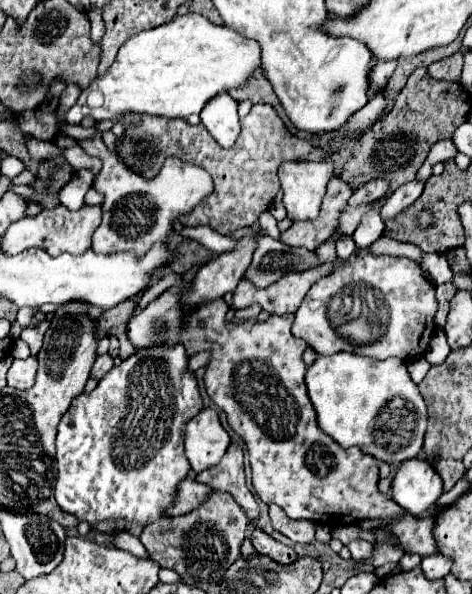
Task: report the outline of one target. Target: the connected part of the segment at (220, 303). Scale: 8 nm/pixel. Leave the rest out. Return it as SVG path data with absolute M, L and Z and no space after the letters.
M182 282L180 286L172 286L162 292L156 300L152 300L140 314L132 316L128 322L128 338L136 350L148 348L150 344L174 346L174 342L182 342L188 350L188 356L198 352L210 352L210 360L204 372L204 386L212 402L226 412L230 428L244 440L252 466L252 486L258 498L266 504L278 504L288 518L292 520L310 520L326 526L346 526L356 524L366 518L386 518L386 516L404 516L402 520L388 526L388 530L400 540L406 552L414 552L420 556L436 554L436 542L432 538L434 520L416 520L408 516L394 500L378 492L378 462L370 454L364 454L360 448L342 450L330 436L322 434L316 424L316 412L312 402L308 400L304 374L306 364L302 362L302 352L306 350L306 342L294 338L290 328L294 322L294 314L270 316L266 322L244 322L232 324L226 322L228 304L222 298L212 302L204 302L196 306L192 312L182 314L182 294L190 284Z

